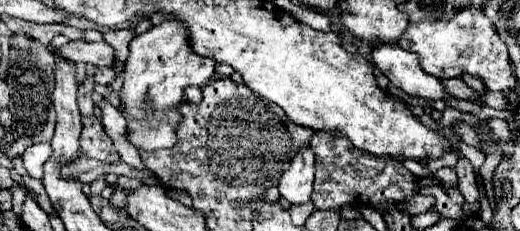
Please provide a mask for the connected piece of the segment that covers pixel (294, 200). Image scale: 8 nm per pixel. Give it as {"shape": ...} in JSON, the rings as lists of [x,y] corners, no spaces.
{"shape":[[[311,150],[299,152],[293,156],[291,166],[283,172],[279,180],[279,194],[293,206],[311,202],[313,192],[313,174],[315,174],[315,156]]]}

